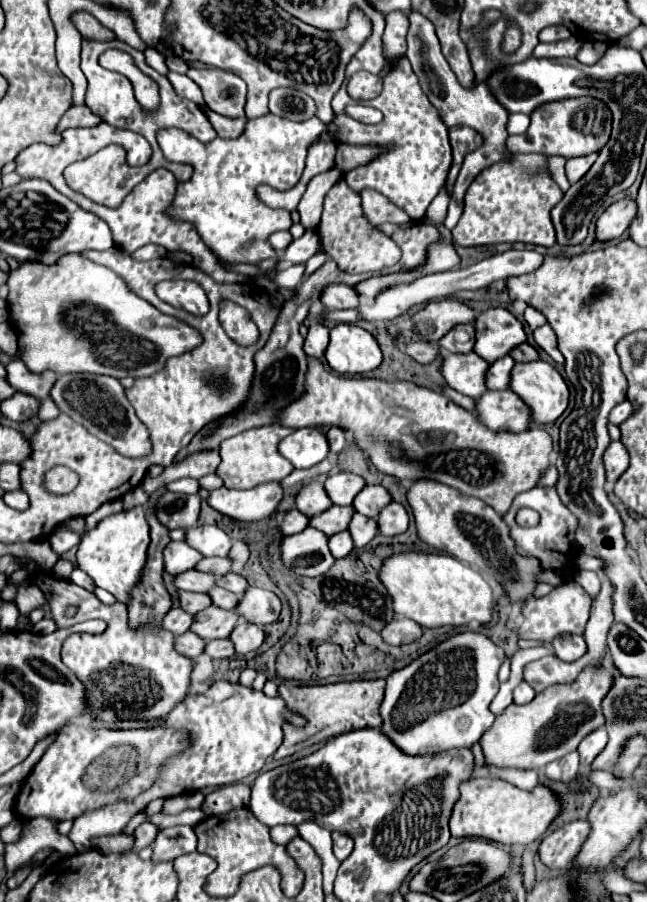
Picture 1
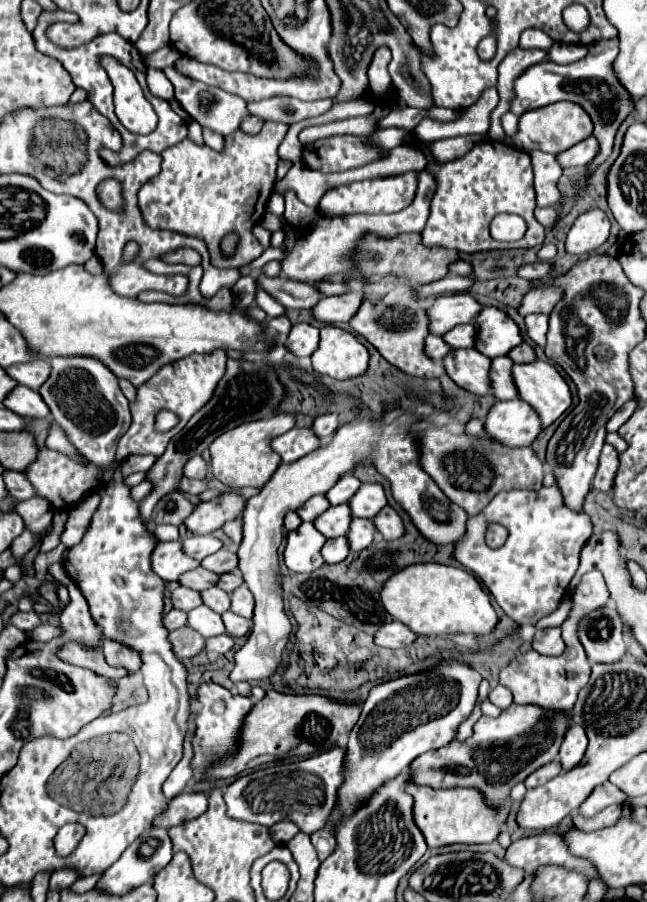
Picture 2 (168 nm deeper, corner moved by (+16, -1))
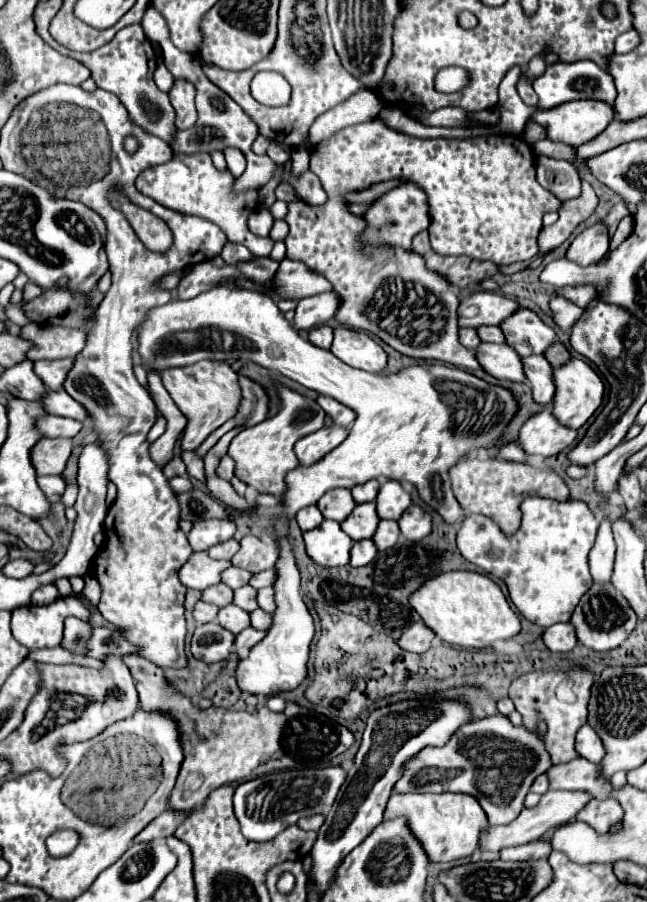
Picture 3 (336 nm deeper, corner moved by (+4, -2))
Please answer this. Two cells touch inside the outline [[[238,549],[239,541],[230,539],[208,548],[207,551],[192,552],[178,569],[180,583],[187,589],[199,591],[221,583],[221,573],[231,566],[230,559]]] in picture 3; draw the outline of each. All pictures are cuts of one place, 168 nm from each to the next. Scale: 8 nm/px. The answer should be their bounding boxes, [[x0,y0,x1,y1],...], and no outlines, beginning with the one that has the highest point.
[[207,539,240,560],[177,551,230,591]]

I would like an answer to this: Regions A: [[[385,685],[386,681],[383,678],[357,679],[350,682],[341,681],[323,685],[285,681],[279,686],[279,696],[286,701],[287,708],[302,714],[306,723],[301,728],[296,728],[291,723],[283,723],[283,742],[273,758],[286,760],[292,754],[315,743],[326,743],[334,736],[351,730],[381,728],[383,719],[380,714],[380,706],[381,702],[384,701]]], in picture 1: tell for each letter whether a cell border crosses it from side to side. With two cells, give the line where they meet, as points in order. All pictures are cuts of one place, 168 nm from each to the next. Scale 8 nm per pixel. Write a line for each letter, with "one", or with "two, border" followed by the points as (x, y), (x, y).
A: one

